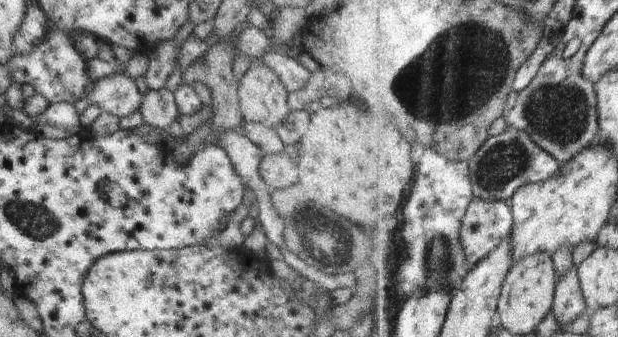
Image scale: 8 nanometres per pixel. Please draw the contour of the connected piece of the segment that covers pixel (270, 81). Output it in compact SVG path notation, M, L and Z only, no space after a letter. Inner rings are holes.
M267 64L249 68L240 79L240 86L238 87L243 121L262 123L273 132L277 124L290 113L290 107L286 100L288 92L281 80L278 80L277 74Z

